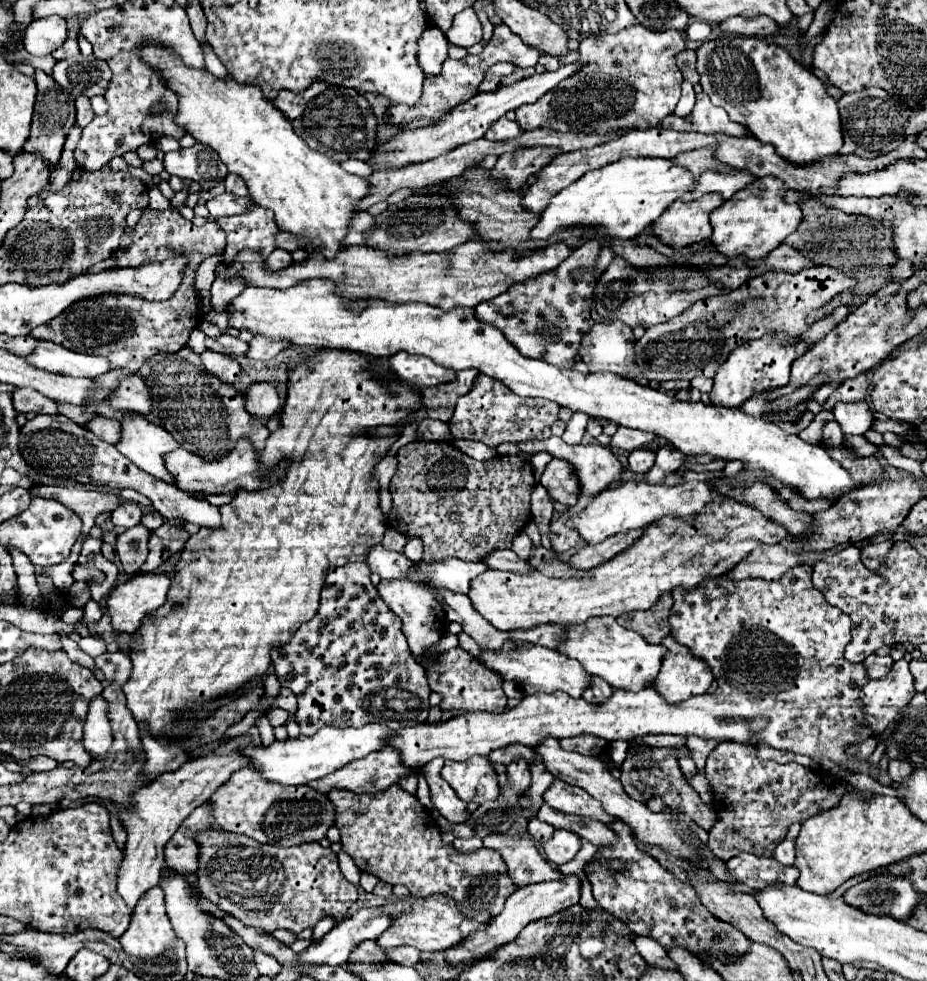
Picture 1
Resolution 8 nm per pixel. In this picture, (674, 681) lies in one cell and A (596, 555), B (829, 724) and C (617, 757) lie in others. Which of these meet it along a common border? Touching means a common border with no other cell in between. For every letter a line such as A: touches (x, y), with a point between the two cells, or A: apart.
A: apart
B: touches (693, 655)
C: apart

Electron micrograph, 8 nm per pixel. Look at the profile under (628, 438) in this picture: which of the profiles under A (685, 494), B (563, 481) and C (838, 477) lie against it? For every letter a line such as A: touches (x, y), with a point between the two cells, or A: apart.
A: apart
B: apart
C: touches (638, 429)

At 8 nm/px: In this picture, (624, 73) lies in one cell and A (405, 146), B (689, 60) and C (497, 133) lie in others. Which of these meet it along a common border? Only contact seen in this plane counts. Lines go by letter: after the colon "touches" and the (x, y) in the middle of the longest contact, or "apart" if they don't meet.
A: touches (551, 88)
B: touches (677, 65)
C: touches (519, 126)

